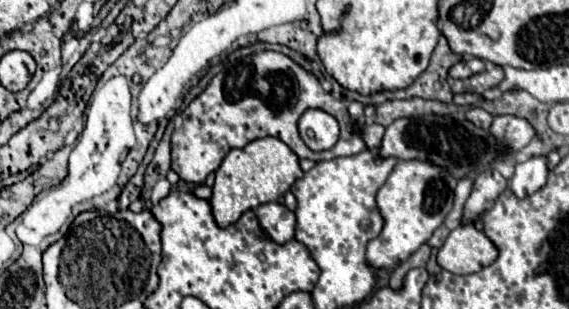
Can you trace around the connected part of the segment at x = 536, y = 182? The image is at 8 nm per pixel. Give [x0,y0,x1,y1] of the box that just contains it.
[509,156,547,198]

